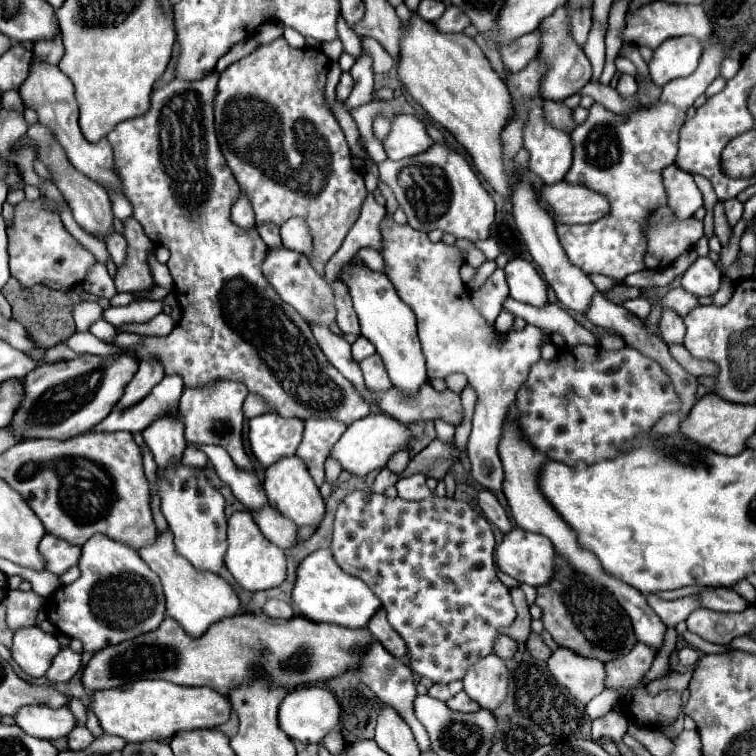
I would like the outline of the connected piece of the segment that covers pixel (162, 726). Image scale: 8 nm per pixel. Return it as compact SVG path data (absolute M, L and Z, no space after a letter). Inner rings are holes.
M137 680L127 688L93 692L93 712L105 734L121 736L127 742L165 742L179 730L215 728L229 720L231 702L213 688L177 686L165 680Z

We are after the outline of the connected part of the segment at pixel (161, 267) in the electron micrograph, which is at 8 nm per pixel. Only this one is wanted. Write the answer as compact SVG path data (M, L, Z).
M151 254L151 272L155 276L155 284L157 286L163 286L163 288L171 288L173 286L173 280L169 276L169 270L165 264L157 262L157 258Z

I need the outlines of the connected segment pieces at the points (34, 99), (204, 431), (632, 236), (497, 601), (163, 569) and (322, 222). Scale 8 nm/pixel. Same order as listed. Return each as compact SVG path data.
M35 62L29 78L19 86L19 96L23 100L23 104L27 108L33 108L39 116L39 110L43 110L41 122L49 122L51 130L55 132L59 144L65 148L69 162L73 162L73 166L83 172L85 176L89 176L91 180L95 180L99 186L103 186L107 192L115 192L115 194L123 194L123 184L119 174L115 172L115 160L113 160L113 150L107 138L101 138L99 142L87 142L77 120L79 120L79 108L75 102L75 92L73 92L73 82L59 72L57 66L51 64L41 64Z
M231 380L217 382L205 390L191 390L185 388L179 400L179 412L185 424L185 440L191 444L215 444L223 446L229 456L233 458L237 468L253 472L253 464L243 446L243 402L247 398L245 384L237 384Z
M729 28L721 34L719 42L705 46L697 70L687 78L667 82L655 106L641 106L641 112L633 112L633 116L613 116L613 112L595 102L589 108L587 122L571 132L573 162L565 180L605 196L611 206L609 214L593 224L557 226L559 242L573 266L581 268L585 274L603 274L617 282L623 282L623 278L633 272L645 270L645 224L657 208L667 206L667 190L663 186L661 170L675 162L679 130L687 108L693 106L695 98L719 76L721 62L739 34L741 28Z
M355 490L345 496L345 500L339 504L337 514L335 514L335 530L333 530L333 542L331 542L331 552L333 556L337 554L337 564L353 574L359 576L373 592L375 596L383 602L383 608L387 610L387 620L393 626L393 630L405 640L409 648L409 658L411 658L411 670L417 672L419 676L425 676L433 682L453 682L453 680L463 680L465 672L477 664L481 658L493 652L495 638L499 636L501 628L507 628L515 620L515 606L511 602L509 588L503 586L503 582L497 578L497 568L493 562L493 550L495 550L495 536L491 524L477 512L473 510L467 502L457 500L457 498L447 498L447 496L433 496L429 500L419 500L419 502L409 502L401 498L387 498L385 494L377 492L365 492L365 490Z
M169 530L159 534L157 542L153 546L141 548L139 556L161 578L163 594L167 600L165 616L177 620L185 628L187 636L201 638L211 624L215 624L227 616L241 614L241 602L239 602L233 586L219 574L199 572L197 568L193 568L193 564L189 564L189 560L185 560L181 554L175 552L173 534Z
M283 38L279 40L273 40L271 44L265 44L265 46L259 46L253 54L233 62L225 72L223 76L219 78L219 86L217 86L217 96L215 96L215 130L217 130L217 140L221 144L221 152L227 160L227 166L231 168L237 184L241 190L245 190L245 194L249 196L251 204L253 204L253 210L255 210L255 224L257 226L263 226L263 224L283 224L285 220L293 218L293 216L303 216L311 228L311 236L313 236L313 246L315 246L315 252L313 252L313 258L311 258L311 264L313 268L317 268L319 274L323 274L323 266L325 262L329 260L329 256L341 246L343 238L347 236L347 232L351 230L351 226L355 224L355 220L359 218L359 212L361 212L361 206L367 198L367 190L365 190L365 182L363 182L363 176L359 172L355 172L353 164L351 164L351 150L347 146L347 140L345 140L345 134L341 132L337 120L333 118L329 106L325 104L325 78L327 78L327 70L329 70L329 58L321 52L321 48L301 48L301 50L295 50L291 48Z

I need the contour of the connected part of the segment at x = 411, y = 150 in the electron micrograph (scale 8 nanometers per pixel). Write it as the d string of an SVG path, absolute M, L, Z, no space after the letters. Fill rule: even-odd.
M399 114L391 124L391 132L383 142L385 152L391 160L401 160L427 152L433 142L425 126L411 114Z

